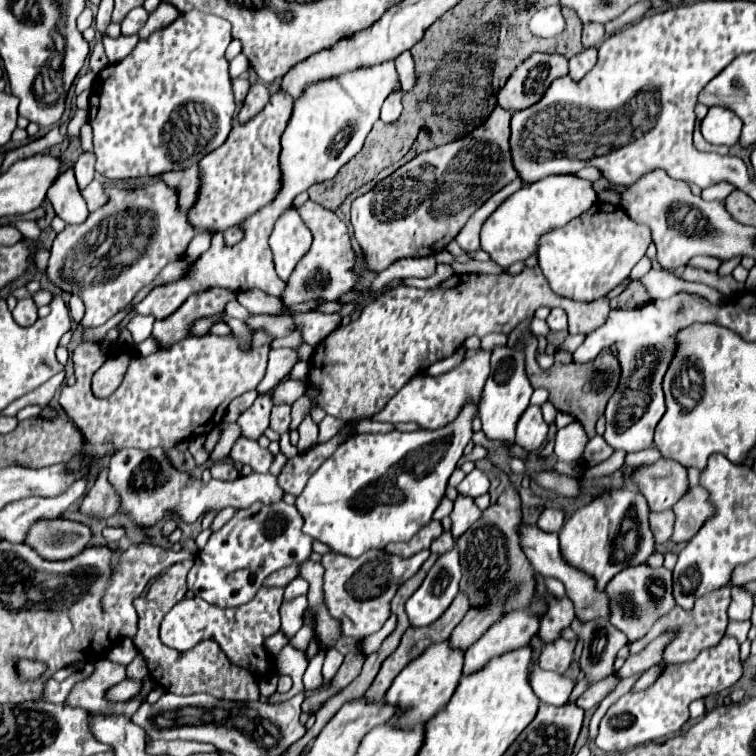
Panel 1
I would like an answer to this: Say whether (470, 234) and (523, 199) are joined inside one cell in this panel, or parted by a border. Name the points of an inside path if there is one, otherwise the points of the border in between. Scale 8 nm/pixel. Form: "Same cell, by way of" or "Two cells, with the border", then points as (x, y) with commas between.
Two cells, with the border (480, 249), (482, 224), (494, 213), (494, 210), (500, 204), (503, 204), (514, 192), (527, 186), (527, 183)

